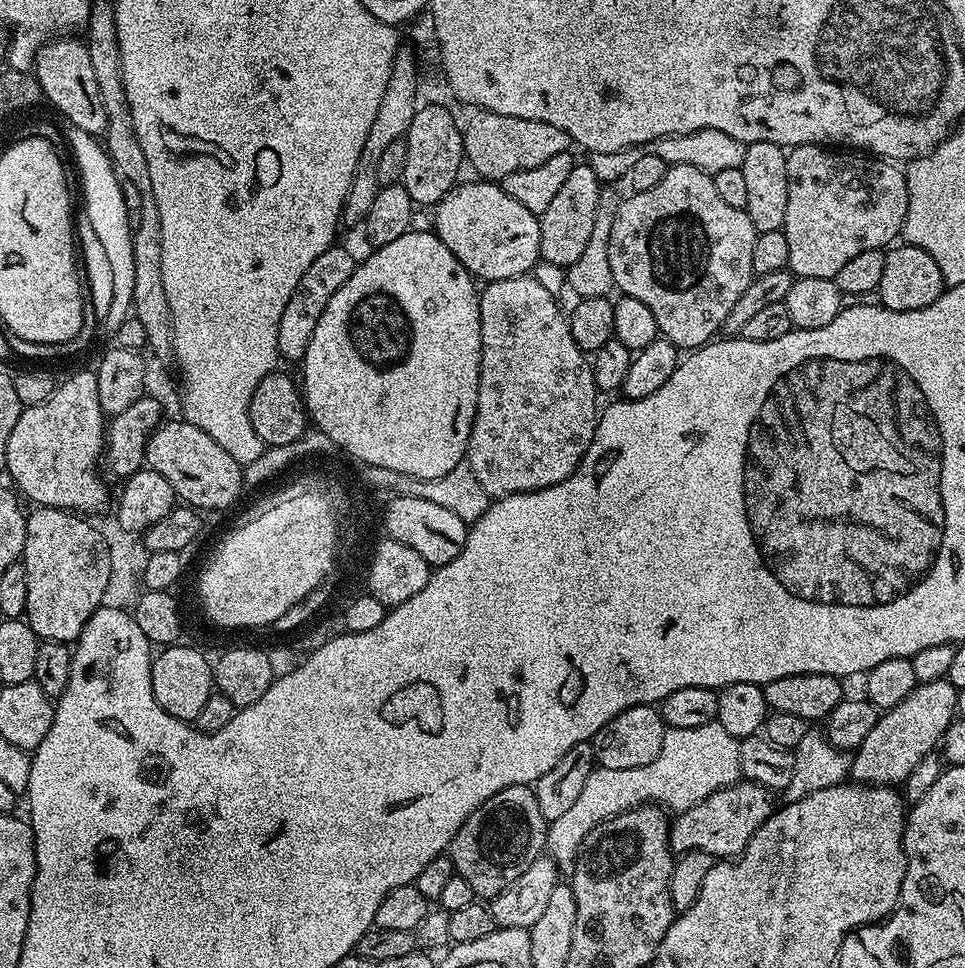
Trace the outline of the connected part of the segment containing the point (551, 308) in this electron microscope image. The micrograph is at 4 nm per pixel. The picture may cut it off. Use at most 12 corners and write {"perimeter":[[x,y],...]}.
{"perimeter":[[535,275],[480,292],[466,463],[490,498],[594,438],[589,357]]}

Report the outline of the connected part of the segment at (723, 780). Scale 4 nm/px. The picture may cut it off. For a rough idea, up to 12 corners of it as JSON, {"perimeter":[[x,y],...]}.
{"perimeter":[[713,722],[668,728],[658,758],[593,767],[550,821],[571,869],[594,826],[639,804],[672,814],[741,779],[740,740]]}

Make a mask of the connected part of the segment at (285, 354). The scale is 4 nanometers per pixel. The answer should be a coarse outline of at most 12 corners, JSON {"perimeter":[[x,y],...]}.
{"perimeter":[[341,246],[302,274],[278,322],[280,360],[303,361],[326,302],[358,260]]}

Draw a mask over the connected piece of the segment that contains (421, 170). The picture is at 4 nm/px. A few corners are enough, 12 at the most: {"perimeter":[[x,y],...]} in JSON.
{"perimeter":[[440,104],[417,107],[402,183],[434,206],[466,164],[461,125]]}

